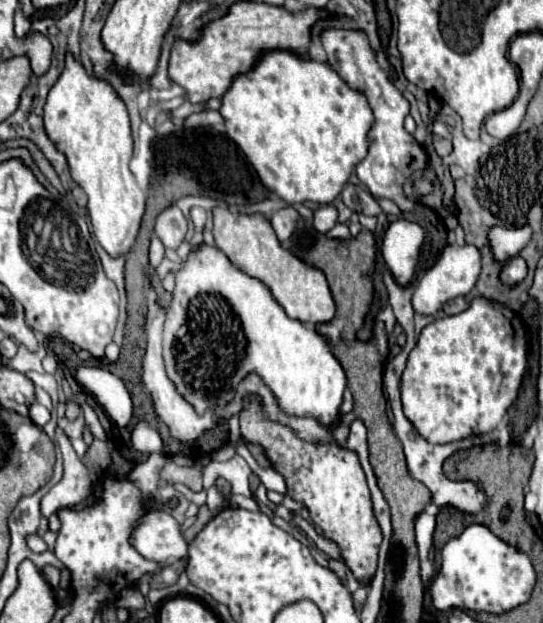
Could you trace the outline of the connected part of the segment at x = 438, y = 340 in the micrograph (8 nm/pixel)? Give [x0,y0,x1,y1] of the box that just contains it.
[401,296,527,444]

